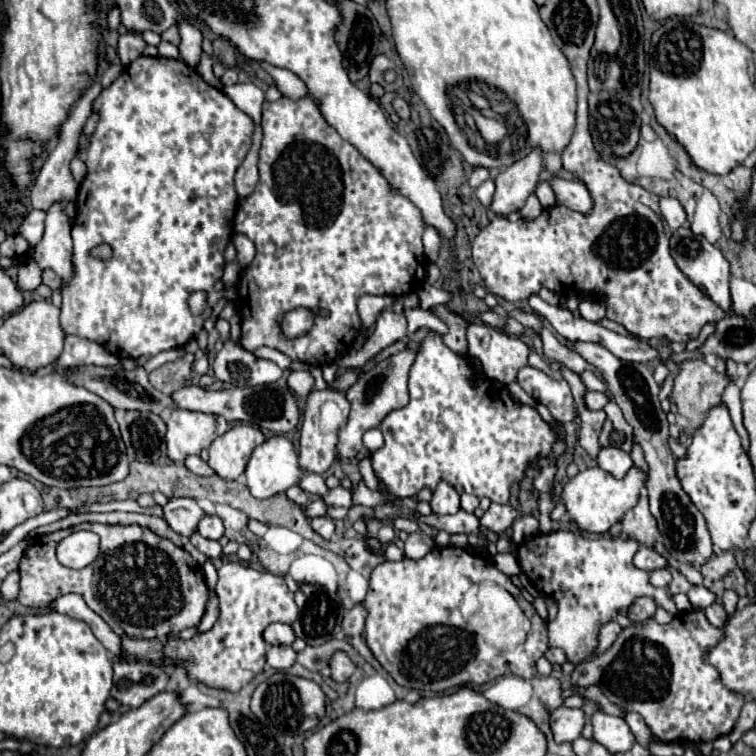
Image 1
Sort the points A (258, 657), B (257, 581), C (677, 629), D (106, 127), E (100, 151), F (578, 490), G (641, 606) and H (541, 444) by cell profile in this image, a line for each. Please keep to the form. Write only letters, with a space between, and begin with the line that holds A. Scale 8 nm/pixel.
A B
C
D E
F
G
H

